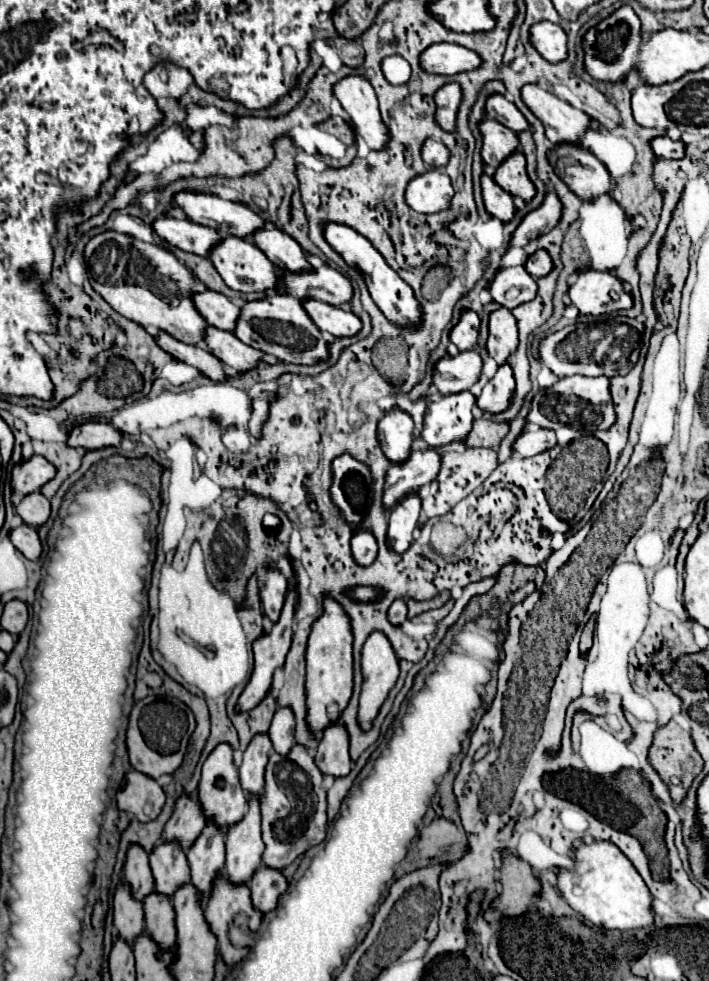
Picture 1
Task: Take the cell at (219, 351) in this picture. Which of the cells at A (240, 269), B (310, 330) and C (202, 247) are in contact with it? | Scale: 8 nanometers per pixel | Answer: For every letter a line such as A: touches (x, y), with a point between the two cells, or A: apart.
A: apart
B: touches (245, 343)
C: apart

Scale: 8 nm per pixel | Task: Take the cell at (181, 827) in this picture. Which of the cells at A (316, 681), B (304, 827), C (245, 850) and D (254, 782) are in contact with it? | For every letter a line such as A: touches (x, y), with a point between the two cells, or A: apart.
A: apart
B: apart
C: apart
D: apart

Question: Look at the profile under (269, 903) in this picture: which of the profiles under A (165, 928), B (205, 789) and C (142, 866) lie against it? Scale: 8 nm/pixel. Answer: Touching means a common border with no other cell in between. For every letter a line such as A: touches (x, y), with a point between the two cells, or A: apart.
A: apart
B: apart
C: apart

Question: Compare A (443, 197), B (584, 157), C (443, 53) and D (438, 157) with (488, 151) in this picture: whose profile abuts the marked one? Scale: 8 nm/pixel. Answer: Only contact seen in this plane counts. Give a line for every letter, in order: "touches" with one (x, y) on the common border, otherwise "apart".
A: apart
B: apart
C: apart
D: apart

